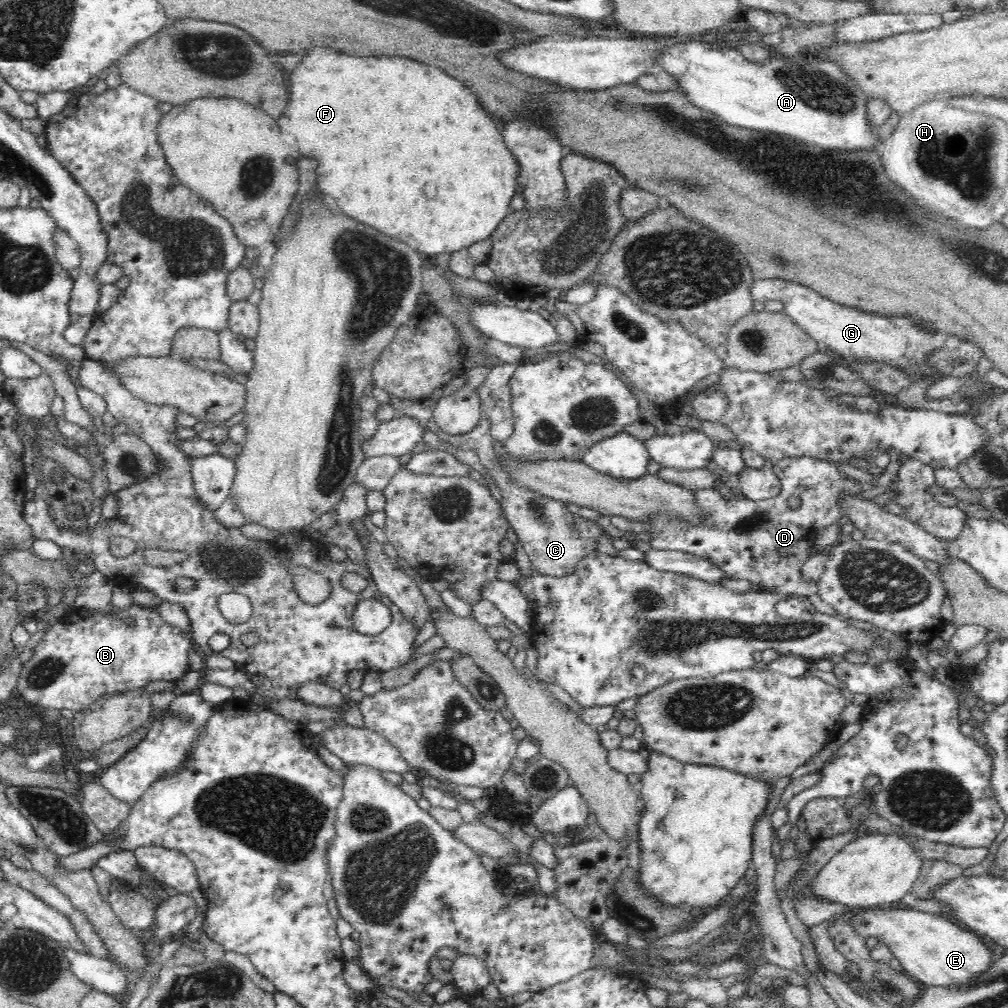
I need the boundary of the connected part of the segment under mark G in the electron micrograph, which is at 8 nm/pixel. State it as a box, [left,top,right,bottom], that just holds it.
[750,277,934,367]

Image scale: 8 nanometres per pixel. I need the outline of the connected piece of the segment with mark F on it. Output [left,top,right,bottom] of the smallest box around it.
[280,48,521,258]

